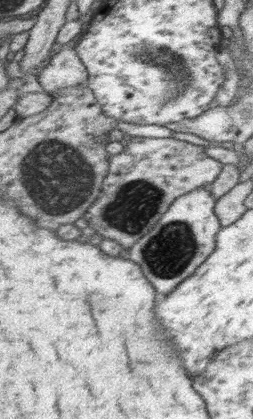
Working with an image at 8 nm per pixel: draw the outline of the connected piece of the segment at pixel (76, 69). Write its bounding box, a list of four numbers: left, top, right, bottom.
[37,35,88,97]

